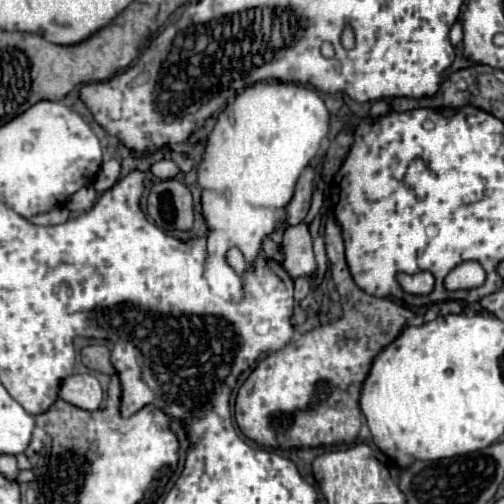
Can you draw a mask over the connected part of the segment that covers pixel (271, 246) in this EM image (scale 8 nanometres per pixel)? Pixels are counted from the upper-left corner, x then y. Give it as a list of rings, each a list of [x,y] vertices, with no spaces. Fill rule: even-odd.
[[[266,239],[266,241],[264,241],[264,253],[266,253],[270,259],[274,259],[274,261],[282,261],[282,259],[284,259],[284,253],[282,253],[280,245],[276,245],[272,239]]]

